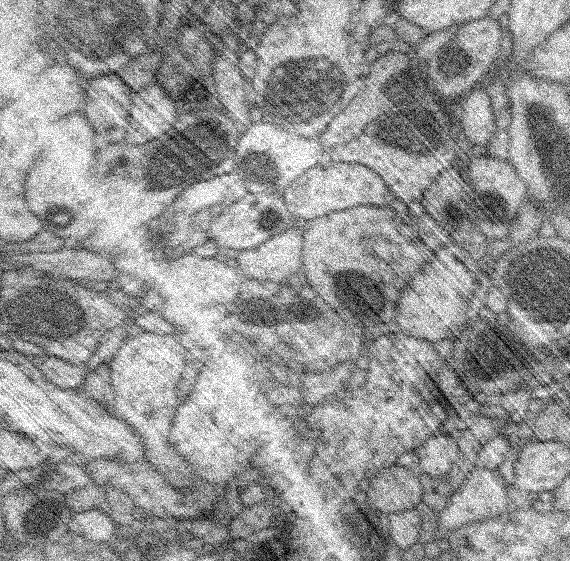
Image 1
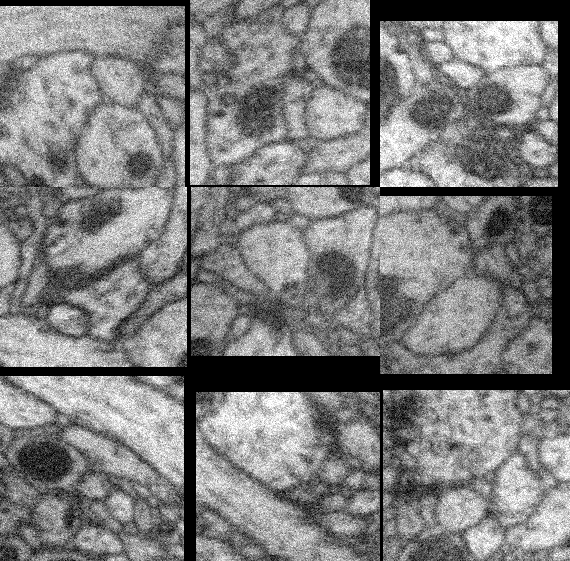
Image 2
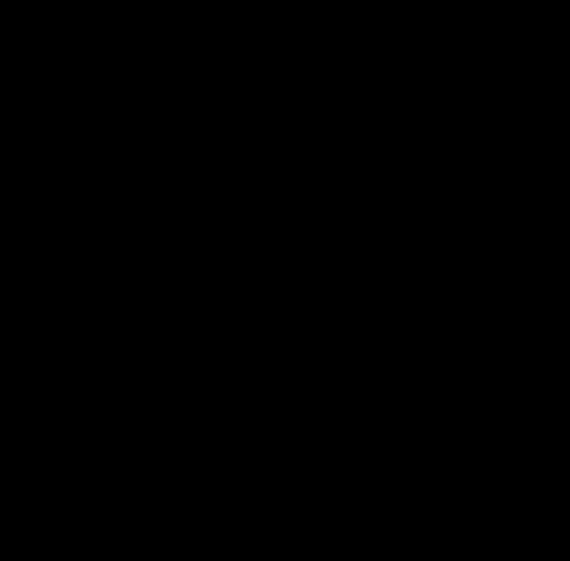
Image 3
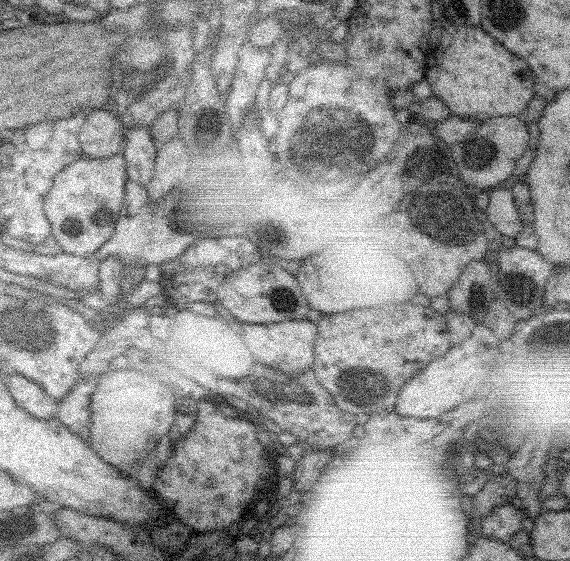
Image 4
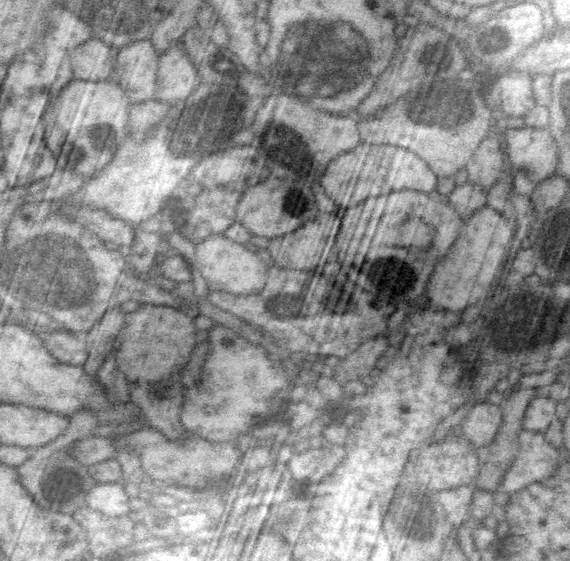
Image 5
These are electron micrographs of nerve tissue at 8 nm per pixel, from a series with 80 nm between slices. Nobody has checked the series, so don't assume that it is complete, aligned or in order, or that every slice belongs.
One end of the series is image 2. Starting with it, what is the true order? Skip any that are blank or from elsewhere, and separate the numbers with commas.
2, 4, 1, 5

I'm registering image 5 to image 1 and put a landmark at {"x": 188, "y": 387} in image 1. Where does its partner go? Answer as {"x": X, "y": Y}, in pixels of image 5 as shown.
{"x": 199, "y": 368}

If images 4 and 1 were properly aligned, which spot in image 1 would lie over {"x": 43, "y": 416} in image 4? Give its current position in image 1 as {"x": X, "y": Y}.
{"x": 70, "y": 382}

